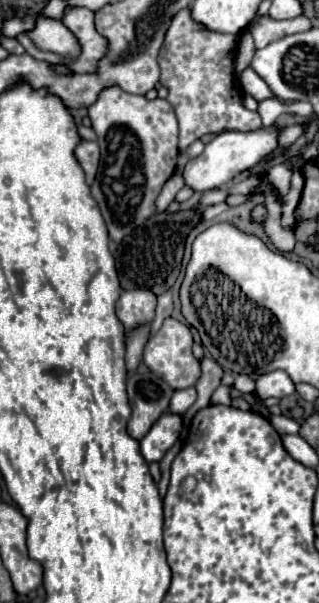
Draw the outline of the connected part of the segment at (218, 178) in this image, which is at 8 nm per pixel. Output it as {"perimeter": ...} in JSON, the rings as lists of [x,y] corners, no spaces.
{"perimeter":[[[261,127],[257,131],[247,131],[247,133],[241,133],[241,131],[219,133],[211,143],[205,145],[205,151],[199,157],[191,159],[185,165],[185,171],[183,171],[185,185],[197,193],[225,185],[245,169],[251,169],[257,163],[261,163],[277,147],[277,135],[279,135],[279,129],[275,127]]]}

